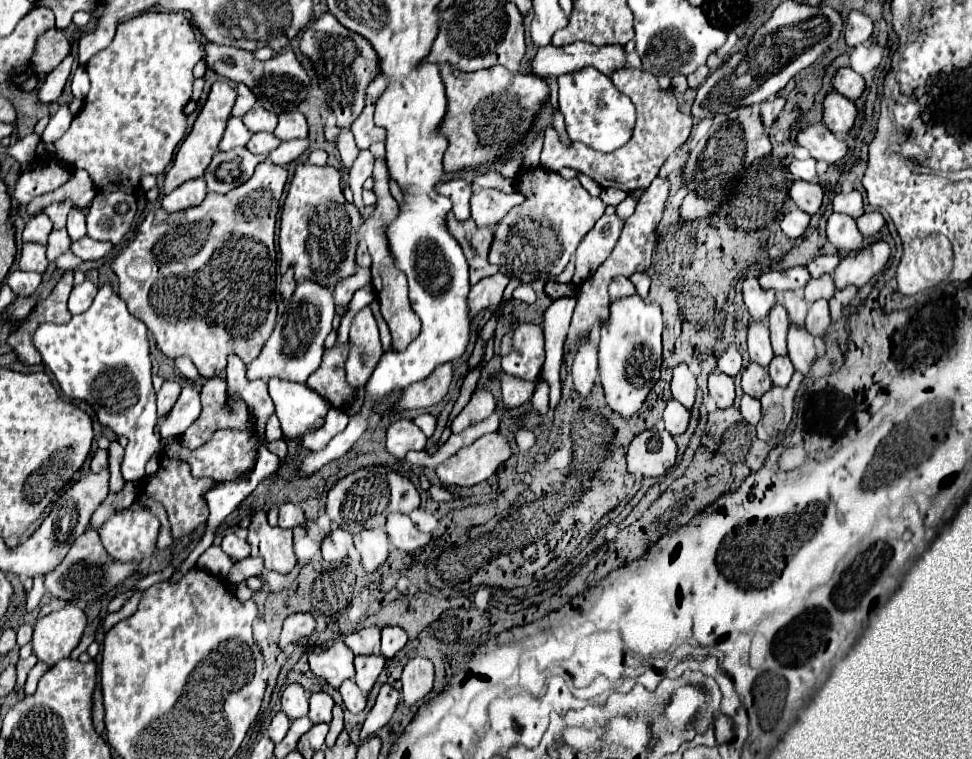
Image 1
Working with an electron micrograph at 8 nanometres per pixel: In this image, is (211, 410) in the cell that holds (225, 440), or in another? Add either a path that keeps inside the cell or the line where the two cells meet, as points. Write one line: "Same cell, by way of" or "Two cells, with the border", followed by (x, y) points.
Two cells, with the border (179, 438), (182, 447), (196, 450), (202, 447), (207, 440), (210, 440), (214, 433), (222, 429), (247, 431), (250, 415)

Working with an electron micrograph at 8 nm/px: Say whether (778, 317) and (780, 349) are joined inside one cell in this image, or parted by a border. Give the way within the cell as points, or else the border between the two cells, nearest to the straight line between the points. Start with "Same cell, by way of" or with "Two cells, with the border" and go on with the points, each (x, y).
Same cell, by way of (778, 333)

